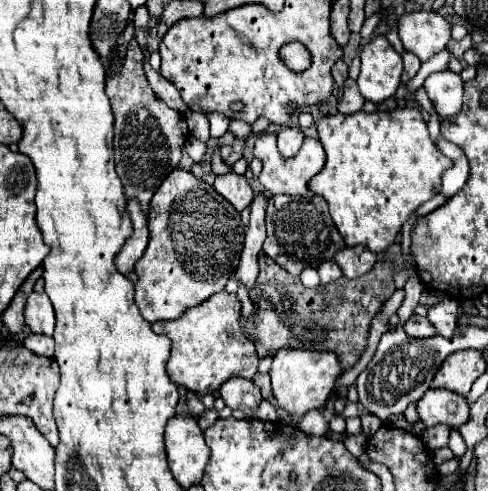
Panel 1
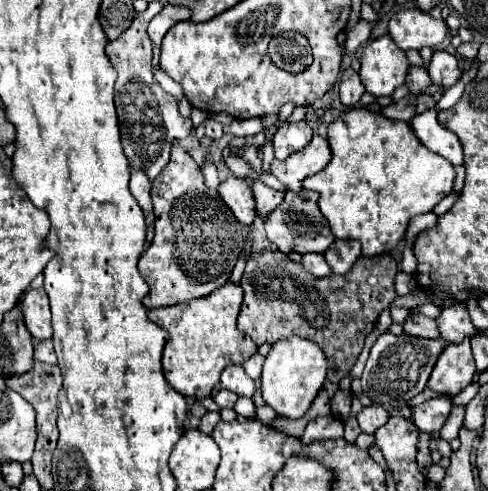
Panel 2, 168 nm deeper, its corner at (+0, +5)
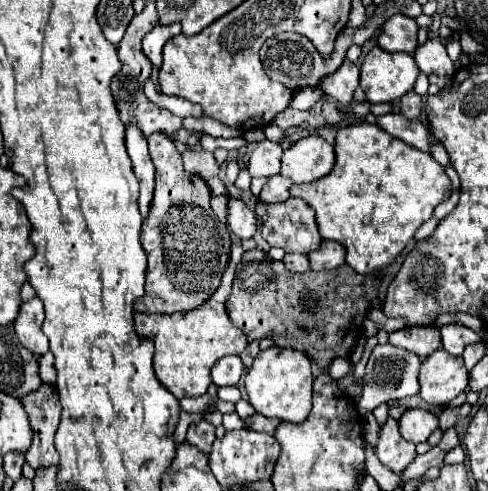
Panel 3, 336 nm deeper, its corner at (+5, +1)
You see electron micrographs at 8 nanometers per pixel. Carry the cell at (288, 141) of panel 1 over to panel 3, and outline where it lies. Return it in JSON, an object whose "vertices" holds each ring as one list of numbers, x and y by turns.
{"vertices":[[259,128,247,130,244,138,255,146,249,155,249,163,247,163,251,177,277,175,281,169,281,153,283,153,281,143,269,141,263,130]]}

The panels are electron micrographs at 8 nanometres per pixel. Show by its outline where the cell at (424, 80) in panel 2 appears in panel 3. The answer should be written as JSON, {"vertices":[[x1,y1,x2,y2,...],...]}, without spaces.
{"vertices":[[415,91,407,93,407,97,399,99,399,107,401,107,401,115,407,119,421,119,421,111,423,111,423,97,417,95]]}

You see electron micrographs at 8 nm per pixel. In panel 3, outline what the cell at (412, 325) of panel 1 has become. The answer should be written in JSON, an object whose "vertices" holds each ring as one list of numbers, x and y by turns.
{"vertices":[[421,325,421,327,405,327,399,331,393,331,389,335,389,343,425,359,427,355,431,355,441,347,441,337,437,327]]}

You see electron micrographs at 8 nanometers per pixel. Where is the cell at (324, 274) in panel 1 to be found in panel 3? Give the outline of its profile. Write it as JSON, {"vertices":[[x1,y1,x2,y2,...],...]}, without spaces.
{"vertices":[[287,253,283,257,283,263,289,271,295,271,295,273,305,273,311,269,311,263,309,263,309,257,303,255,303,253]]}

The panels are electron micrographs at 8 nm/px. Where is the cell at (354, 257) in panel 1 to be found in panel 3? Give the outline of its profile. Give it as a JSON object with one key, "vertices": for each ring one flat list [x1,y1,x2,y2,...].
{"vertices":[[323,241,319,251,309,253,311,269,313,271,323,271,323,269,339,269,339,265,345,263,345,249,343,245,335,241]]}

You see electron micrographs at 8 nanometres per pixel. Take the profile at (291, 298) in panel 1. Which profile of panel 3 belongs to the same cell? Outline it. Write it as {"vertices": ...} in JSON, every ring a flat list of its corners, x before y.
{"vertices":[[253,249,253,251,247,251,241,263,237,265,233,291,227,301,227,311,229,311,231,323,239,327,249,341,259,341,263,337,269,337,279,347,293,347,307,353,323,371,327,371,333,359,349,357,359,337,365,333,363,321,367,319,371,303,377,297,379,287,383,283,383,277,379,277,379,273,385,273,385,269,359,275,349,265,341,265,335,271,319,271,319,273,309,271,301,275,301,273,291,273,289,269,285,269,283,261,269,259,265,251]]}

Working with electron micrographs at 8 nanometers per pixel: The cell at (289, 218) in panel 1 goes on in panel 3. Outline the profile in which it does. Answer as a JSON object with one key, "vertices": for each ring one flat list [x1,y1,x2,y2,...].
{"vertices":[[289,197,287,201,277,203,277,205,257,203,255,213,261,219,261,235,271,247,281,247,285,253,311,253,319,249,321,235,317,231,315,213,303,199]]}

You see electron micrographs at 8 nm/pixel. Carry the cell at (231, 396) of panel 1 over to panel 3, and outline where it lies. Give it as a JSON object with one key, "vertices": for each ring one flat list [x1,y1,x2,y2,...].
{"vertices":[[237,355,223,357,211,369,211,377,213,377,213,383,217,387,235,387,239,383,241,375,243,375,243,363]]}

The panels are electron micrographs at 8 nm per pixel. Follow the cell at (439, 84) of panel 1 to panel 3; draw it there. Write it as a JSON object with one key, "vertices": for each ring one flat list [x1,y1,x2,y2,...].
{"vertices":[[429,39,425,45,419,45,413,59,425,75,433,73,439,77,451,77,455,73,455,65,447,55,445,45,437,39]]}

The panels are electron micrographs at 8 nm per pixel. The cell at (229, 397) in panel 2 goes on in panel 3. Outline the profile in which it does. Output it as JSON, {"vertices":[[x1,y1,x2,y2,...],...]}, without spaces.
{"vertices":[[221,387,221,389,219,389,219,393,217,393,217,397,219,397,221,401,237,403,237,401,241,399,241,393,239,393,239,389,237,389,237,387]]}

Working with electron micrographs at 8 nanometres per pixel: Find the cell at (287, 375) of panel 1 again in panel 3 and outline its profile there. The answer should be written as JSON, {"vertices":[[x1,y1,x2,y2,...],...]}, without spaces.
{"vertices":[[277,345,261,351,245,377,249,403,255,407,255,411,289,423,301,423,307,419,311,411,311,385,313,375,309,357,297,349,281,349]]}

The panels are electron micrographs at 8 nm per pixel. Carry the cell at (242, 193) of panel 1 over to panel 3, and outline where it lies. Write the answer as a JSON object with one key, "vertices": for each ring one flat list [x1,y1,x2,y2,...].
{"vertices":[[229,197,227,203,227,225,237,239,249,239,257,231,255,213,237,197]]}

